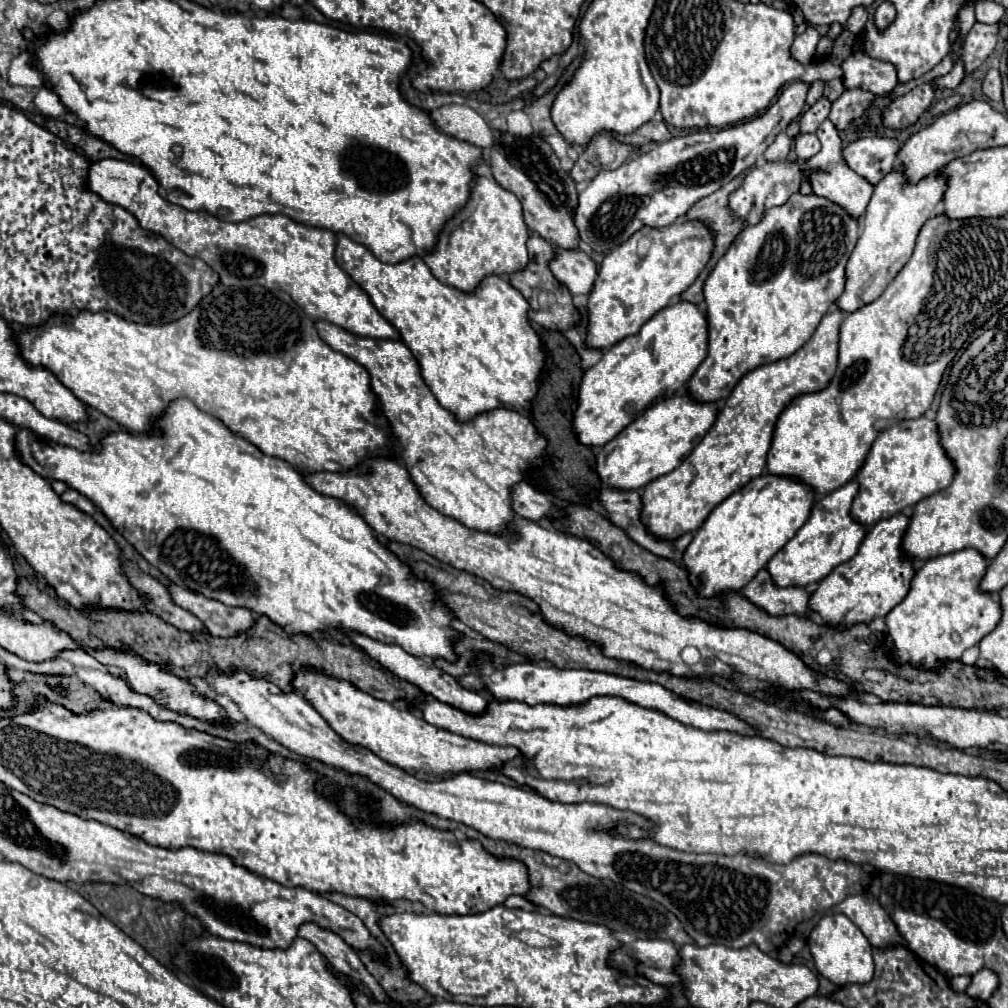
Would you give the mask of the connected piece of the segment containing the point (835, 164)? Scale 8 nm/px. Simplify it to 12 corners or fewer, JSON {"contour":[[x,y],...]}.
{"contour":[[818,126],[822,150],[808,160],[816,196],[860,218],[874,186],[844,164],[840,134]]}

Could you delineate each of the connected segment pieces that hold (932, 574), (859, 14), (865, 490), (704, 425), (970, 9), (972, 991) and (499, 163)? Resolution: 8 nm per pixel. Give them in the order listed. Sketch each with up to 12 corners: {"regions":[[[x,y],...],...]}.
{"regions":[[[986,558],[916,570],[886,616],[896,666],[938,670],[1000,620],[978,588]],[[854,8],[844,24],[854,36],[864,32],[866,8]],[[934,420],[878,434],[852,518],[896,516],[952,482]],[[688,394],[600,448],[596,474],[638,490],[672,472],[716,418]],[[966,2],[960,8],[962,40],[976,22],[974,4]],[[980,970],[972,976],[966,996],[988,1000],[996,990],[996,974]],[[498,134],[488,164],[524,222],[578,246],[576,182],[542,134]]]}

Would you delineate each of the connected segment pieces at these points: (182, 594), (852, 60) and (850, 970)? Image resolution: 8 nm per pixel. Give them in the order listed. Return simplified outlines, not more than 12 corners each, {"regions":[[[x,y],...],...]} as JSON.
{"regions":[[[168,584],[174,604],[212,636],[234,636],[254,624],[248,608]],[[866,52],[842,62],[846,88],[874,94],[892,92],[898,84],[892,64]],[[844,914],[812,930],[816,970],[836,986],[874,978],[872,946]]]}

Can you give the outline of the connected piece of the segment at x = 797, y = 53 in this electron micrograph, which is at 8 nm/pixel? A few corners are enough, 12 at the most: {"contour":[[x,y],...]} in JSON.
{"contour":[[808,26],[794,38],[790,54],[796,62],[814,60],[820,34]]}

